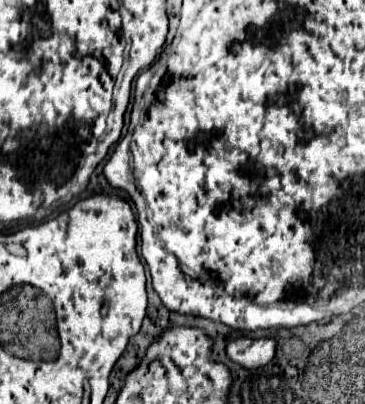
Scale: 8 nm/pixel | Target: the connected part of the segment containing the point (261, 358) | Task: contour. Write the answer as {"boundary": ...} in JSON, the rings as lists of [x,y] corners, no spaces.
{"boundary":[[[239,337],[239,339],[233,339],[225,351],[233,363],[237,363],[245,369],[257,369],[257,367],[267,365],[273,359],[275,341],[273,339]]]}

